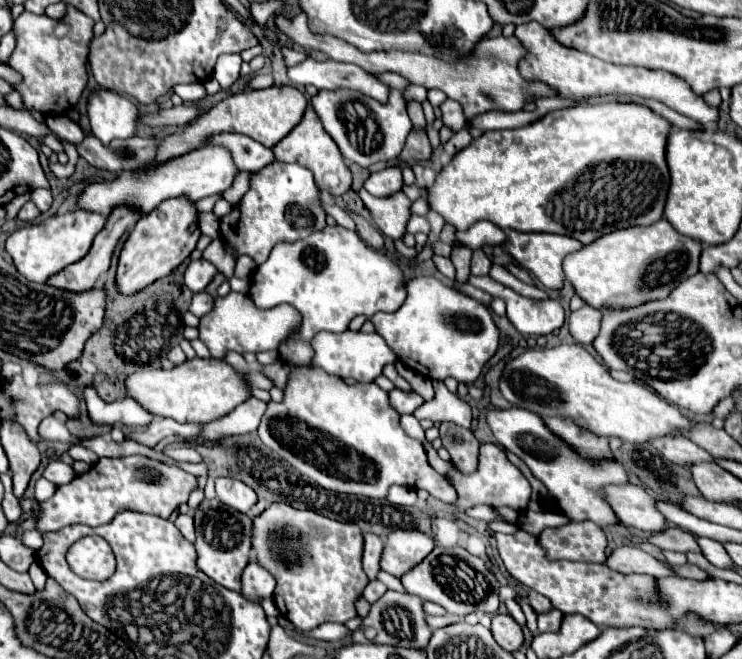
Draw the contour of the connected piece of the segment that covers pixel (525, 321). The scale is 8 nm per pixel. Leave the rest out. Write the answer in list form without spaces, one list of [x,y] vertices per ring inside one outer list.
[[[470,276],[468,282],[494,298],[502,298],[506,302],[506,316],[510,316],[514,328],[524,336],[546,336],[560,330],[564,324],[564,308],[556,300],[532,300],[520,296],[490,276]]]

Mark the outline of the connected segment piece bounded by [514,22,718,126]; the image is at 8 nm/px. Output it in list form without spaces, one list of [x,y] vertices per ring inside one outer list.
[[[526,22],[516,26],[514,36],[528,48],[526,58],[520,62],[520,72],[528,80],[542,80],[558,90],[560,96],[568,98],[584,98],[584,96],[596,96],[596,94],[634,94],[644,98],[656,98],[664,102],[666,106],[674,108],[676,112],[700,122],[700,124],[714,124],[718,120],[718,108],[710,108],[702,96],[694,94],[688,84],[668,72],[660,70],[648,70],[648,68],[636,68],[636,66],[616,66],[610,62],[604,62],[600,58],[594,58],[586,52],[566,48],[558,44],[550,32],[538,24],[538,22]]]

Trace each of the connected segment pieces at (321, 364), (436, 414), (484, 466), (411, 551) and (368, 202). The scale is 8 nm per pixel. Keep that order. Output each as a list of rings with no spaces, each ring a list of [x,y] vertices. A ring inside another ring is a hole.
[[[318,332],[312,338],[310,344],[312,344],[312,350],[314,350],[314,358],[306,366],[308,368],[322,368],[326,374],[334,374],[334,376],[344,378],[344,380],[374,382],[382,374],[384,364],[394,364],[396,362],[394,352],[388,348],[386,340],[376,332],[374,334],[364,334],[364,332],[342,332],[342,334]]]
[[[434,380],[434,398],[430,402],[424,402],[416,412],[414,416],[418,420],[432,420],[432,422],[456,422],[464,428],[470,428],[470,422],[472,422],[472,408],[468,402],[464,402],[462,398],[458,398],[456,394],[452,394],[444,382],[440,380]]]
[[[482,444],[480,446],[480,464],[474,474],[460,474],[456,468],[448,472],[448,476],[454,480],[454,488],[458,492],[458,506],[462,510],[476,506],[476,504],[488,504],[494,508],[516,508],[516,512],[527,510],[532,488],[526,476],[506,458],[504,450],[496,444]]]
[[[396,530],[388,536],[380,568],[392,576],[402,576],[420,564],[434,548],[434,540],[418,530]]]
[[[360,188],[358,194],[364,206],[370,210],[374,224],[384,236],[392,240],[404,236],[406,222],[410,218],[410,200],[404,192],[396,192],[394,196],[386,196],[386,198],[376,198],[370,196],[366,188]]]

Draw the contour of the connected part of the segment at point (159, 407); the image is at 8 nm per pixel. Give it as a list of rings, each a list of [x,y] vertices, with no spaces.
[[[186,360],[172,370],[142,370],[126,376],[124,380],[126,396],[138,400],[142,408],[146,408],[152,416],[172,418],[176,422],[198,422],[208,424],[230,414],[236,406],[240,406],[248,398],[248,386],[230,364],[224,360]]]

